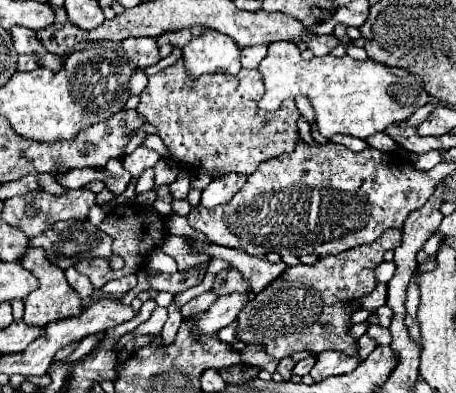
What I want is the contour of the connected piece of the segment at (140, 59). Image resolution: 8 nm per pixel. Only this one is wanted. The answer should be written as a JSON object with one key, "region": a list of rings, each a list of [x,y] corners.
{"region":[[[132,37],[122,41],[122,47],[136,67],[150,67],[160,61],[158,43],[152,37]]]}

